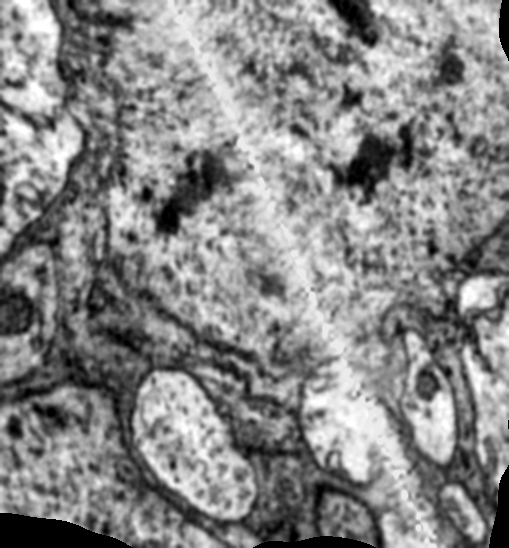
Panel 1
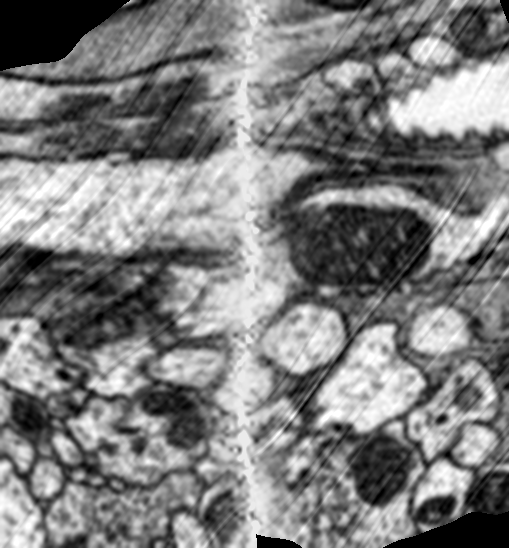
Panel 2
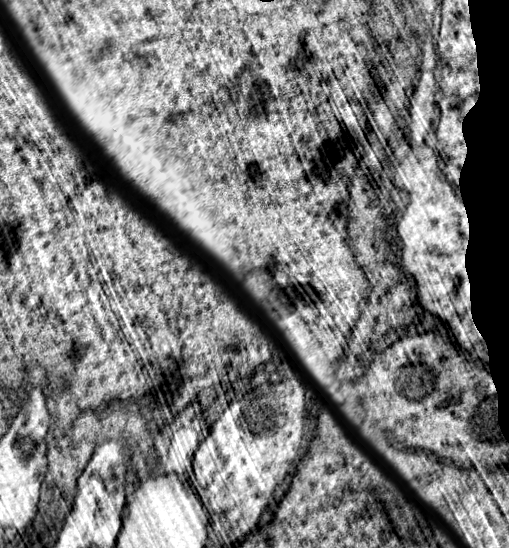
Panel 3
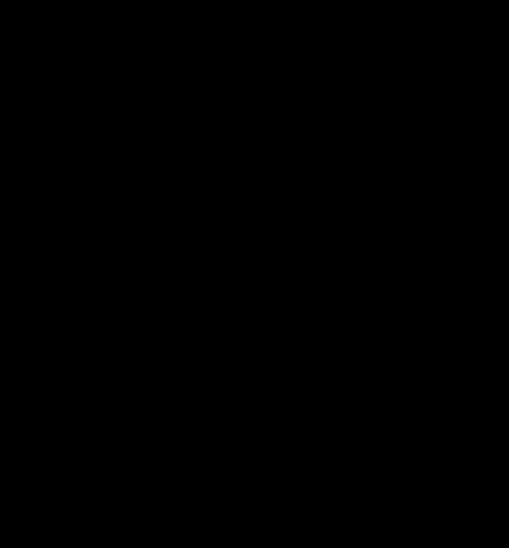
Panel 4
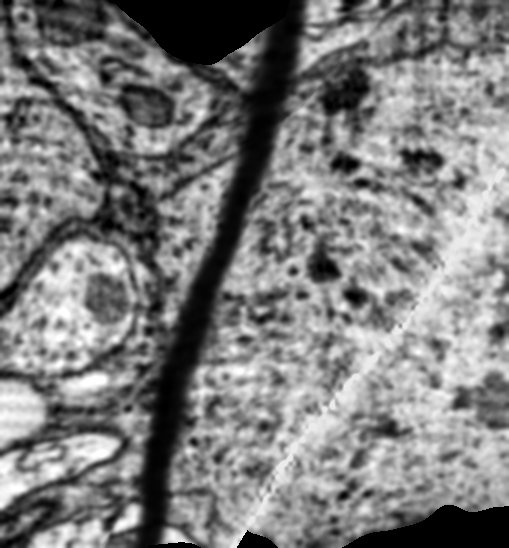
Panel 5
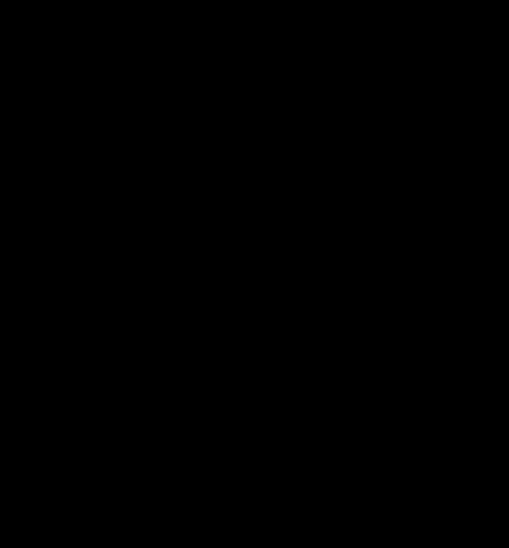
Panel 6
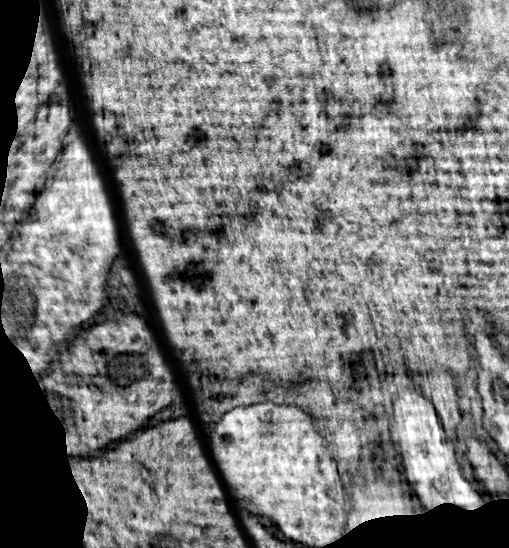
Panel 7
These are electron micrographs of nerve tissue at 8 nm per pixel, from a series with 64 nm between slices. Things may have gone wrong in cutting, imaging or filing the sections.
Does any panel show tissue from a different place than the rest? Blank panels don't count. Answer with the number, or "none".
2

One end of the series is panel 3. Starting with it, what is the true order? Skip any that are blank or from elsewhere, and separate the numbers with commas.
3, 5, 7, 1

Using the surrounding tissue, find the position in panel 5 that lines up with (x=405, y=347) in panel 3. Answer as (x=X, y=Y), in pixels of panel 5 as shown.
(x=191, y=123)

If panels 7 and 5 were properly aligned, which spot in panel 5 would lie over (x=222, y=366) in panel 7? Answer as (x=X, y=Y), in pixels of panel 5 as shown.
(x=168, y=250)

